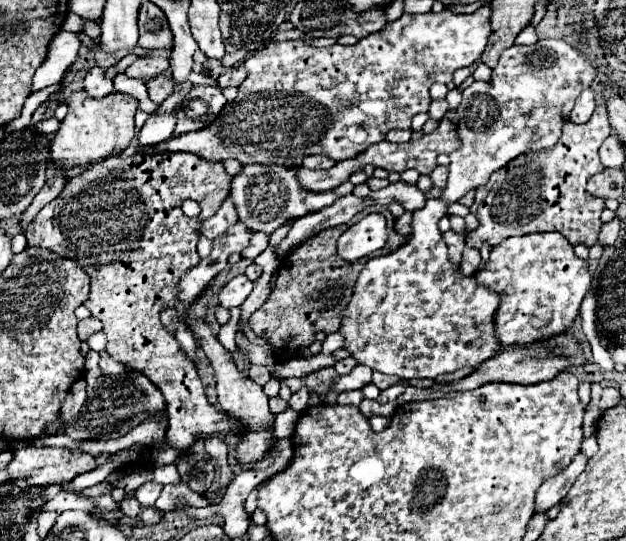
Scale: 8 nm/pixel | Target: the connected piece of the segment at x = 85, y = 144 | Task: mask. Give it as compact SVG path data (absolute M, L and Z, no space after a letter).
M76 91L66 101L66 105L68 105L68 113L50 143L52 163L56 167L86 169L94 165L94 161L106 159L110 155L118 155L130 145L134 137L134 113L138 109L136 99L122 93L112 93L102 99L92 99L84 91Z

